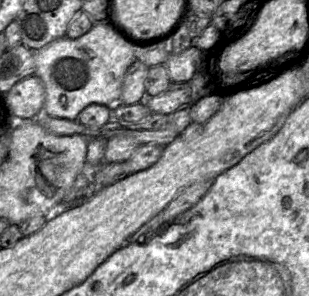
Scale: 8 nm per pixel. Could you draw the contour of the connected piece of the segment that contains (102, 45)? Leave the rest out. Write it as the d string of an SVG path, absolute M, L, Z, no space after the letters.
M102 22L77 39L63 37L35 52L36 72L45 87L43 114L77 120L79 113L90 104L114 106L119 103L124 77L132 62L136 59L136 49L124 41L117 33Z

